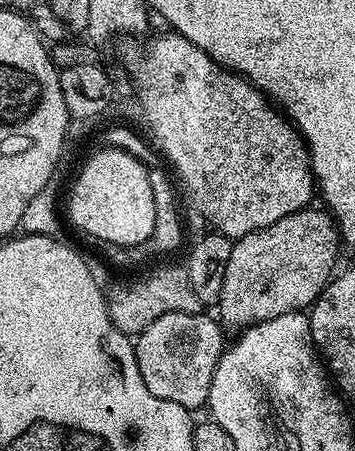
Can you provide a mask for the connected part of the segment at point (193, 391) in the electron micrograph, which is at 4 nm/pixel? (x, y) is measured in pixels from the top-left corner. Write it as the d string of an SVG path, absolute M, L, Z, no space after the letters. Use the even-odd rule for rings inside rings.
M164 313L164 317L156 317L152 325L148 325L136 337L134 352L136 365L140 365L140 377L144 377L144 385L155 397L164 401L176 401L176 405L184 405L187 409L194 407L205 408L206 398L212 389L212 377L216 373L218 358L222 356L224 342L222 343L223 328L217 318L209 319L206 313Z

